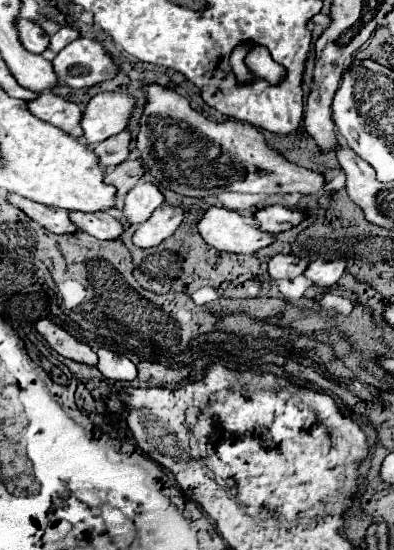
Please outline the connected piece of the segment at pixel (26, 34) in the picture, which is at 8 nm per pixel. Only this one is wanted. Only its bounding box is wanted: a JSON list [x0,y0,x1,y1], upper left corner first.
[16,18,50,54]

